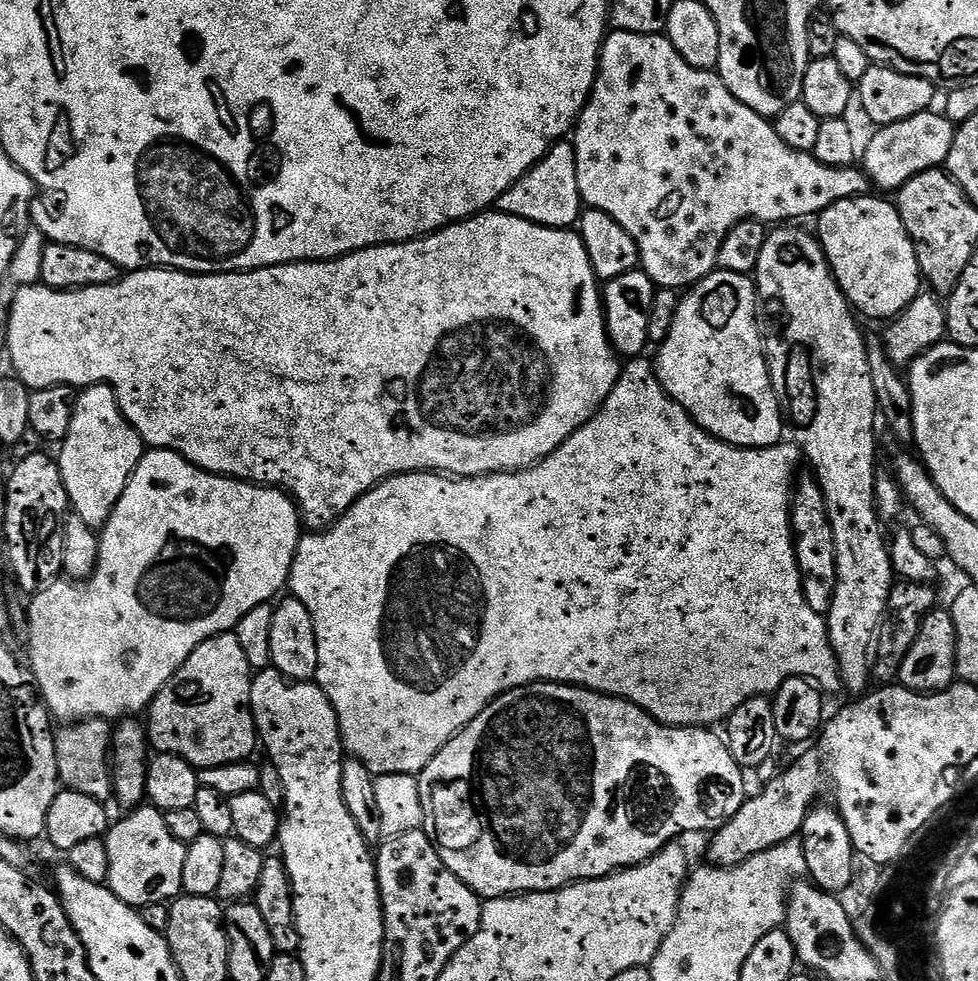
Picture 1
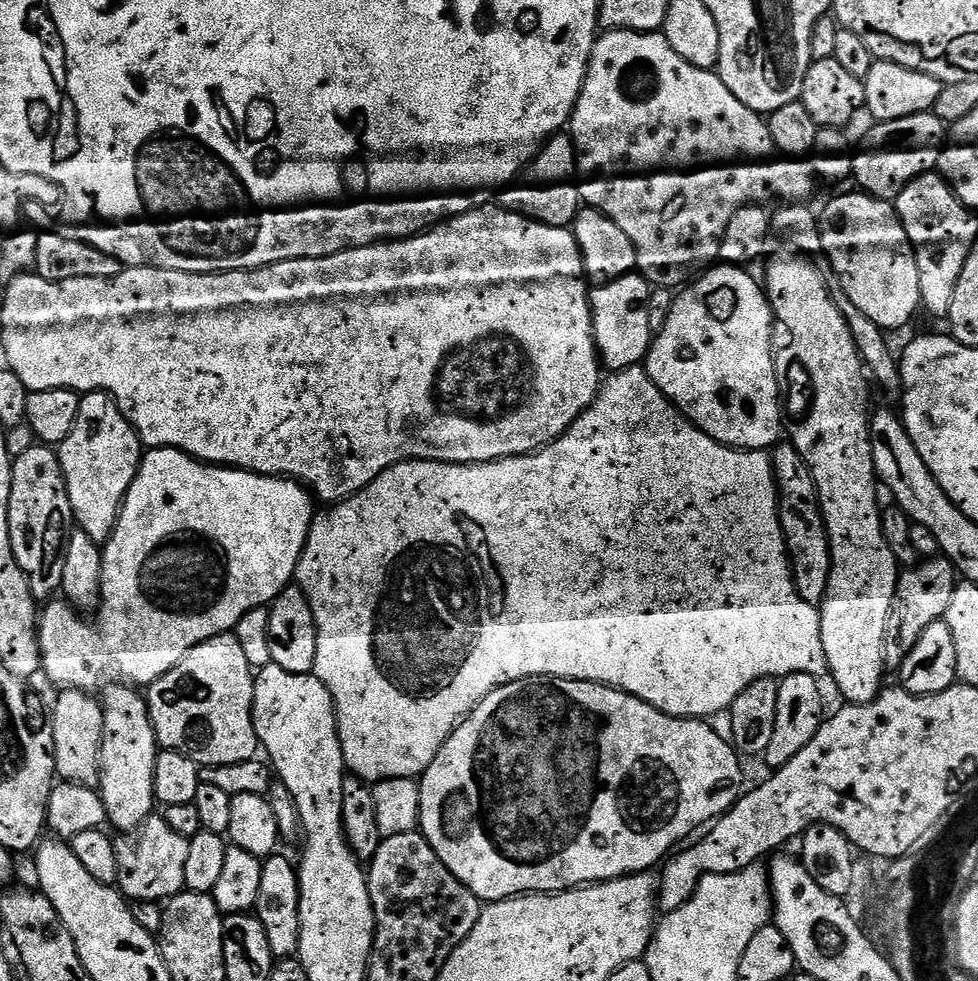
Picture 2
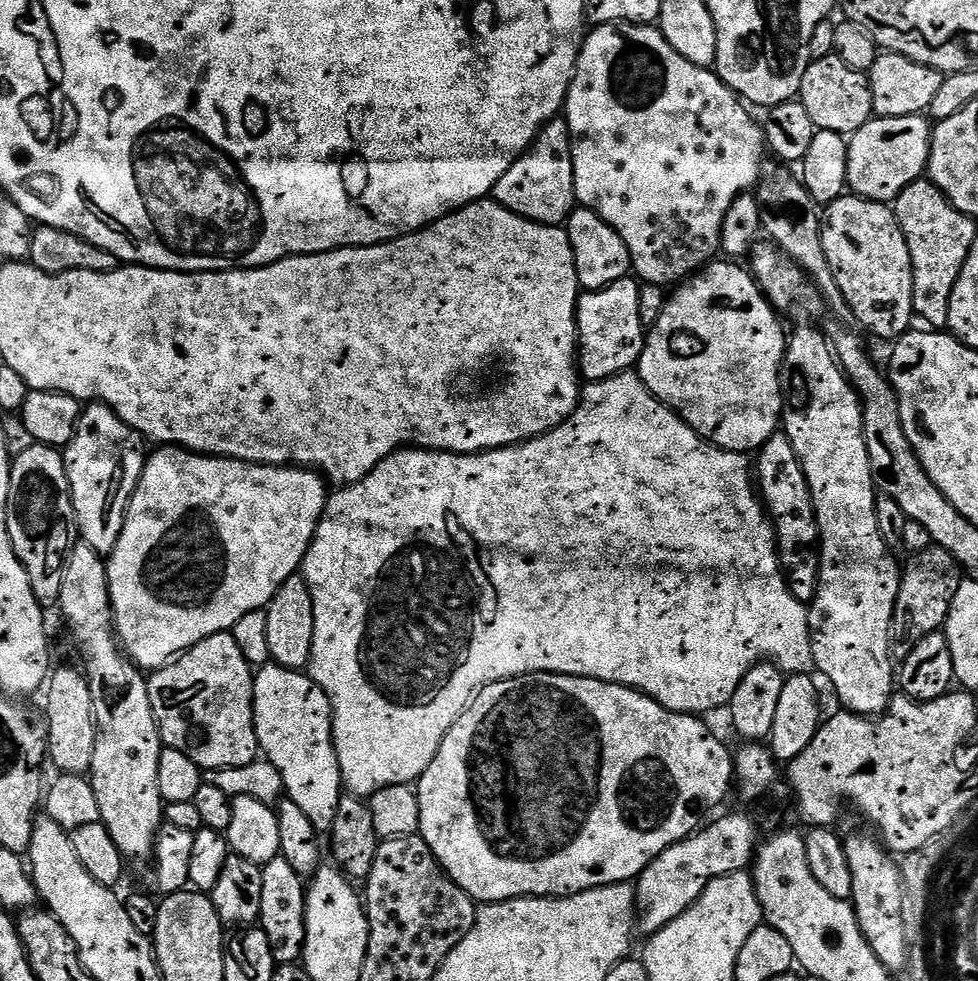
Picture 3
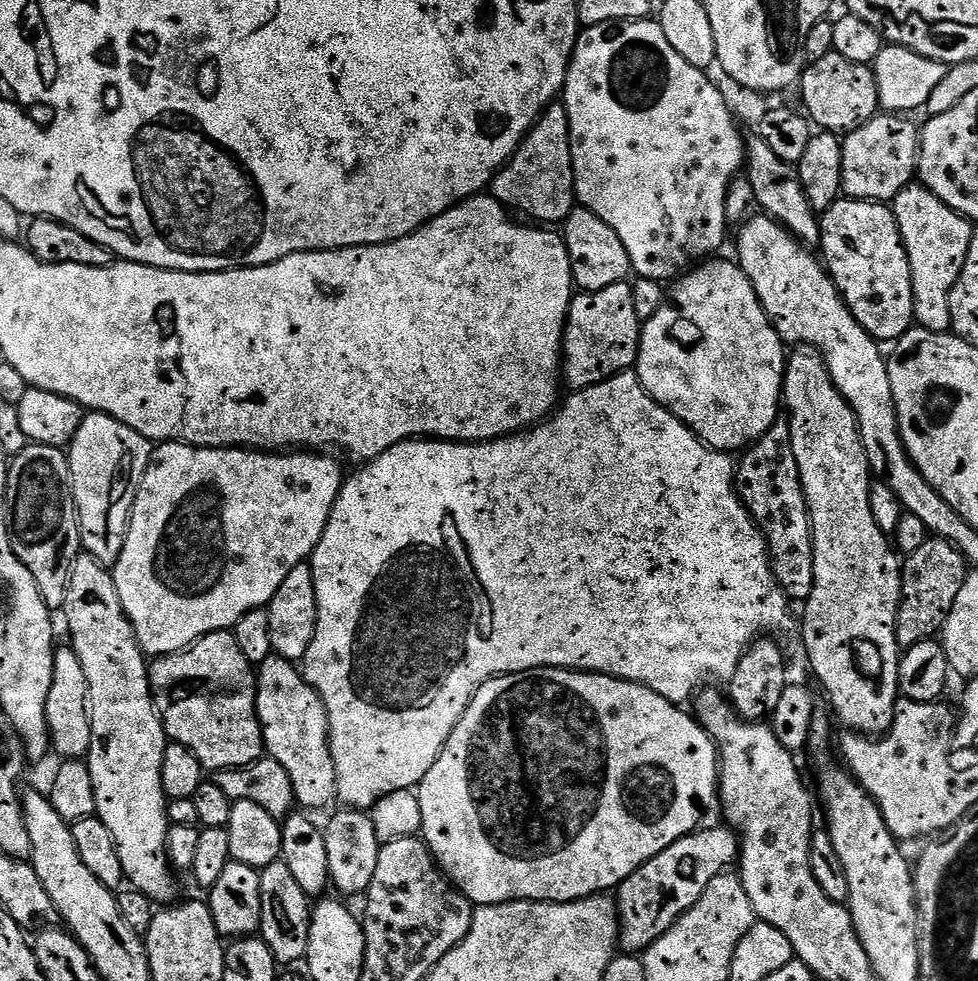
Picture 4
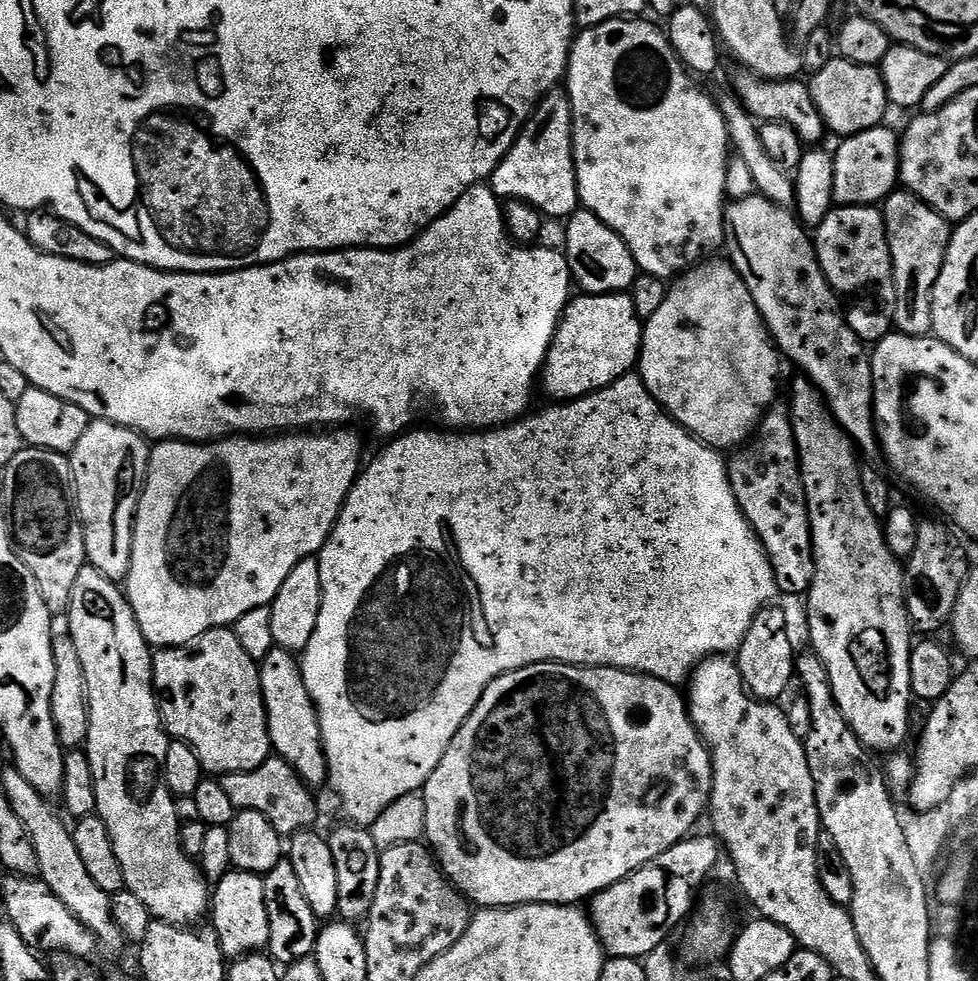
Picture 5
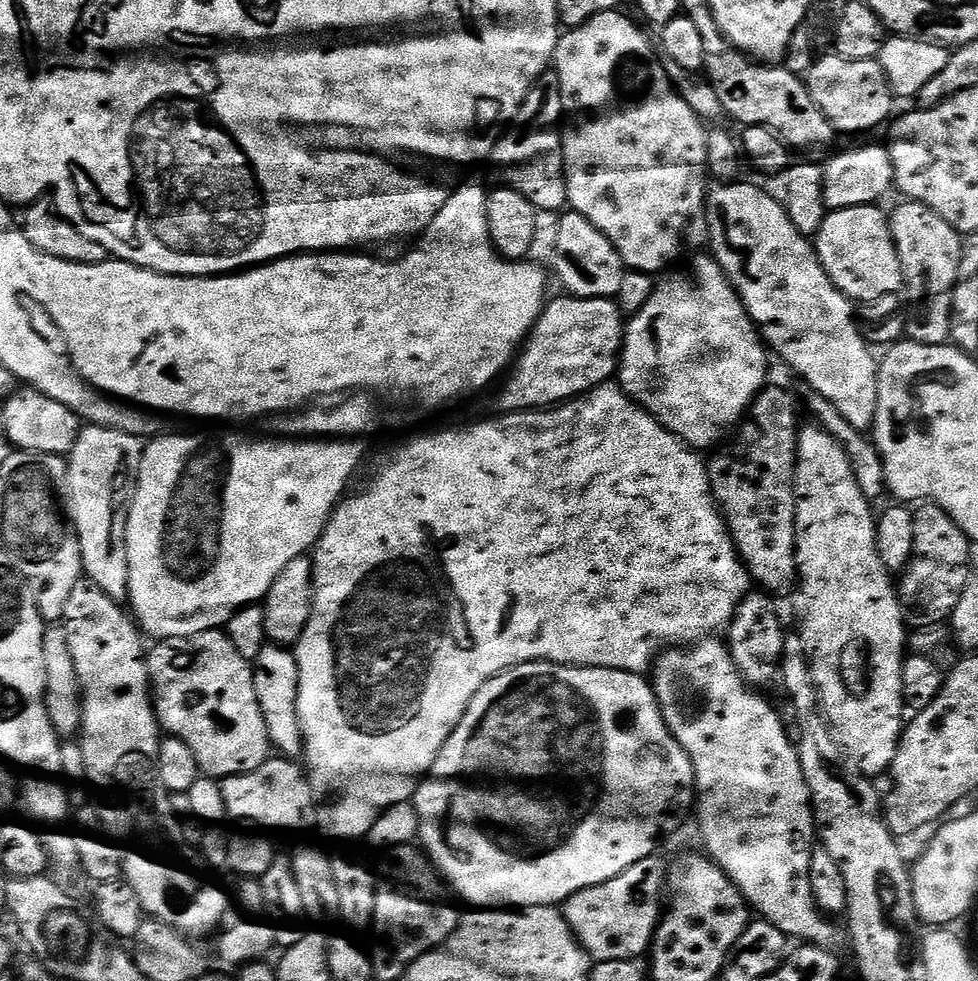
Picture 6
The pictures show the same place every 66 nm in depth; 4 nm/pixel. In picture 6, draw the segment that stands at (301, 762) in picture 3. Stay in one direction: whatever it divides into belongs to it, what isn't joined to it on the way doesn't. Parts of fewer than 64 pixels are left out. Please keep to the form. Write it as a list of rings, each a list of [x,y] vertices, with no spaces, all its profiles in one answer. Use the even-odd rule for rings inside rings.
[[[265,643],[264,649],[256,655],[254,661],[256,673],[256,689],[258,690],[258,702],[264,711],[268,738],[273,749],[277,753],[288,758],[300,758],[304,756],[304,735],[300,729],[298,712],[298,662],[295,651],[287,647]]]

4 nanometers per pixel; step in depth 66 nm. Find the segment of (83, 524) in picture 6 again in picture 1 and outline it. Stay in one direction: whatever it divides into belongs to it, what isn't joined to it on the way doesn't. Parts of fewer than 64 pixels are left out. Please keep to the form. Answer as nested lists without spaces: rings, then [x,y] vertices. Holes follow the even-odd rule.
[[[92,384],[76,396],[74,418],[59,448],[58,463],[71,511],[86,526],[103,529],[146,451],[132,423],[121,414],[111,384]]]

